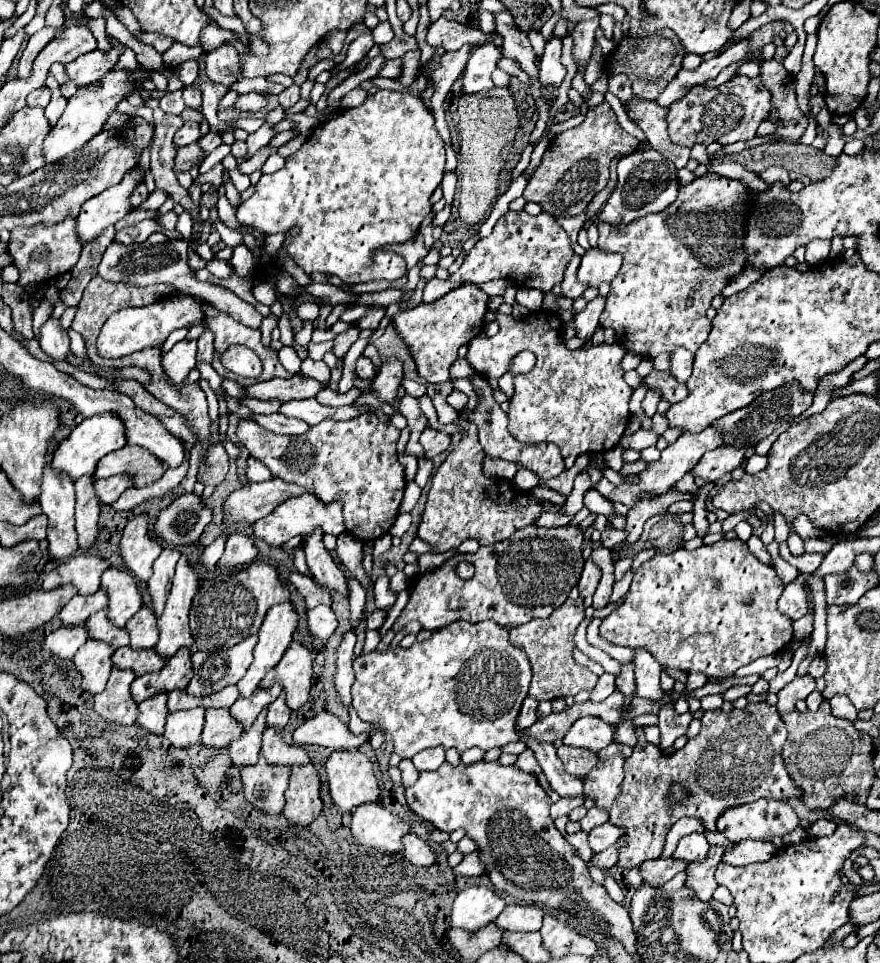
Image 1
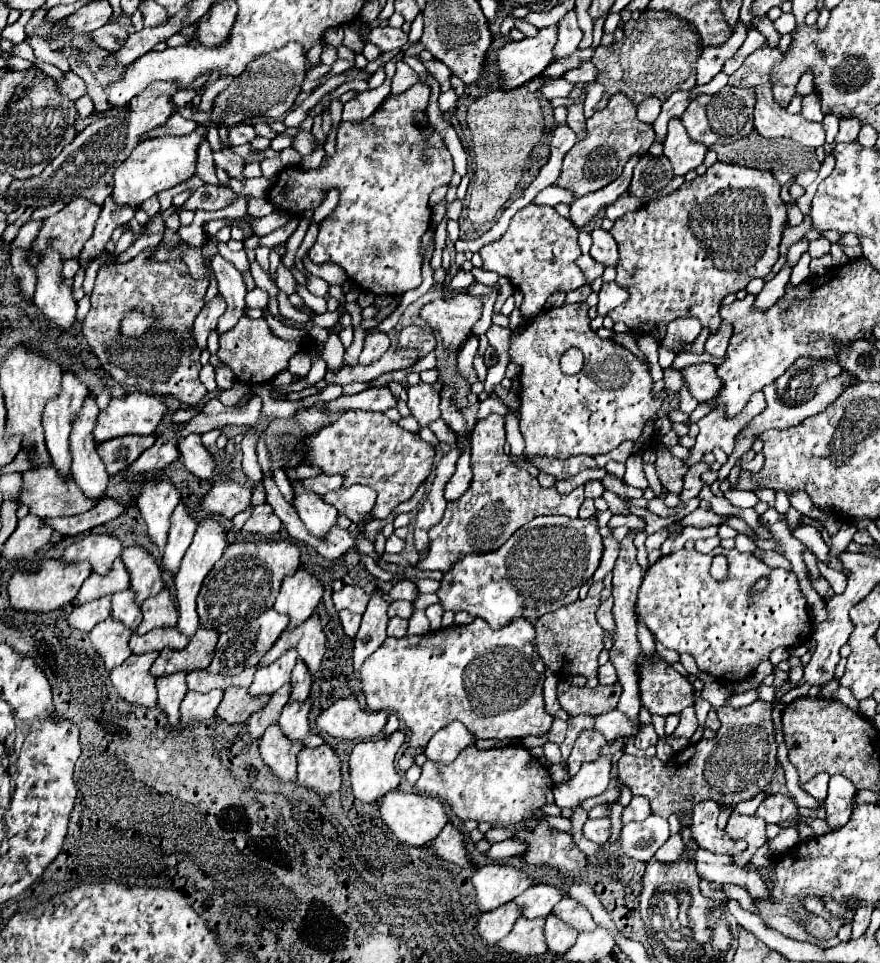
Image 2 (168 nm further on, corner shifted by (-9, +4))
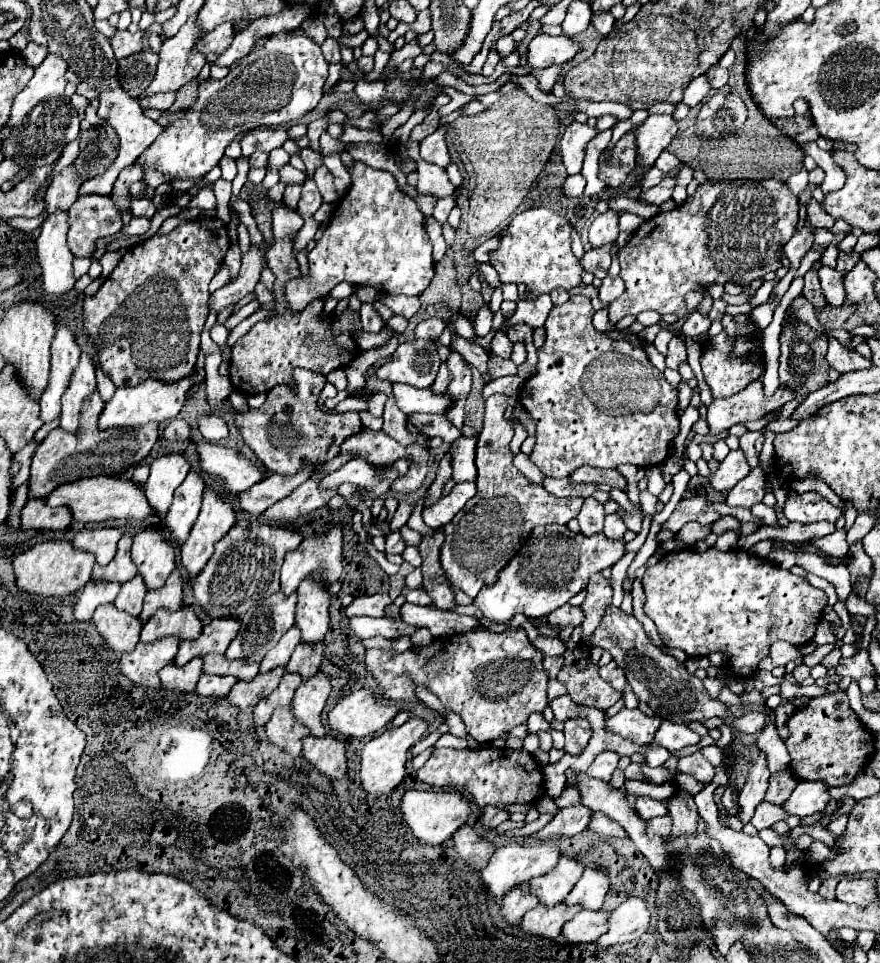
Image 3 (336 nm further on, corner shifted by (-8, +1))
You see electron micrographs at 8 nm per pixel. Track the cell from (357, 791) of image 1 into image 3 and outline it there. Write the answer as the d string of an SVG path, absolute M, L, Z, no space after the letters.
M410 718L406 724L394 730L386 730L384 734L374 736L364 748L362 748L362 762L360 762L360 780L362 790L368 796L382 796L390 794L406 776L406 758L408 750L424 736L426 722L418 718Z

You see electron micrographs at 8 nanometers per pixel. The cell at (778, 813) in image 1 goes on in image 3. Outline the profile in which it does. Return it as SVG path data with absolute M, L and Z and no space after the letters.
M800 780L790 798L782 804L782 808L792 816L812 816L824 810L826 802L830 800L824 782L806 782Z

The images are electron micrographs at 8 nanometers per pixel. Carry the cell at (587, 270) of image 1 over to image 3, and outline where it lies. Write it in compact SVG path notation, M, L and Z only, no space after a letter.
M612 210L600 214L588 230L588 240L594 250L604 244L612 244L616 238L618 238L618 214Z

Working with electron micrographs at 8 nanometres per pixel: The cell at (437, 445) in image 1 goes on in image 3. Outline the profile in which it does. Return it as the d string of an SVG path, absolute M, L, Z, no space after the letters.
M412 414L408 416L408 420L418 428L422 430L424 436L432 438L432 436L438 436L442 438L446 444L452 444L456 438L460 438L460 430L446 420L446 416L442 414Z

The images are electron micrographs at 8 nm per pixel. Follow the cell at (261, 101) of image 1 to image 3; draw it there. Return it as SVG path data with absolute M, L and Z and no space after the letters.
M302 30L274 34L264 48L244 56L226 78L200 84L198 102L188 108L186 118L166 126L164 134L160 134L134 164L142 170L158 170L168 176L170 182L202 178L220 162L224 148L238 134L260 126L288 124L314 110L322 98L326 76L328 62L320 46Z

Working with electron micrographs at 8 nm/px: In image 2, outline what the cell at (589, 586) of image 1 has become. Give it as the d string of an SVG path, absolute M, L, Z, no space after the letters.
M607 535L607 537L603 539L603 545L605 545L605 553L603 553L603 559L601 559L599 569L597 569L595 575L593 575L593 581L603 581L603 577L613 569L615 559L617 559L617 555L619 555L619 541L617 541L613 535Z

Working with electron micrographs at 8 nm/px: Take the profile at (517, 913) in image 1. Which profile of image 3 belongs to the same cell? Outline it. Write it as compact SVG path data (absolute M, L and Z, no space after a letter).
M560 856L560 862L550 874L530 882L532 894L538 898L540 904L552 908L566 898L572 886L580 880L582 870L584 868L580 868L580 864L572 856Z

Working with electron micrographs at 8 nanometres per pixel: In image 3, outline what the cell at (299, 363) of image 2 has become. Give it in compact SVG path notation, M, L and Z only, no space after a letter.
M296 368L296 372L292 372L292 384L278 384L268 392L266 402L258 410L248 410L236 416L236 426L246 444L270 472L288 476L300 472L304 464L328 462L340 452L342 440L362 428L358 412L330 416L318 408L318 397L325 383L324 375Z

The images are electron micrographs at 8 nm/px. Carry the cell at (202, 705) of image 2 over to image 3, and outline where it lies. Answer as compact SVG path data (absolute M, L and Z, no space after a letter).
M202 674L196 686L196 696L226 696L232 688L232 684L236 684L234 676L206 676Z

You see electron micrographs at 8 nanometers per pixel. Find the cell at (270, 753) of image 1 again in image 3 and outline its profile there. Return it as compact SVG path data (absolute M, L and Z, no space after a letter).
M318 672L316 676L298 686L292 700L292 714L316 738L322 738L326 734L326 728L320 722L320 714L328 694L330 694L330 682L322 672Z

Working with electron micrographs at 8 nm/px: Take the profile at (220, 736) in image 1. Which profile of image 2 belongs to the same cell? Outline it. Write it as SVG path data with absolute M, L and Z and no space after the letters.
M229 687L225 689L223 701L217 707L217 717L235 723L235 721L247 721L251 713L257 709L263 709L269 701L269 695L251 695L249 689L241 687Z

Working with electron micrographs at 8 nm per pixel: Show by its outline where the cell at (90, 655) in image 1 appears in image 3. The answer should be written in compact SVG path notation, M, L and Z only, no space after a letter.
M106 604L96 608L92 622L96 624L98 634L104 638L110 652L122 656L124 652L132 652L136 648L142 624L138 618L118 610L114 604Z

